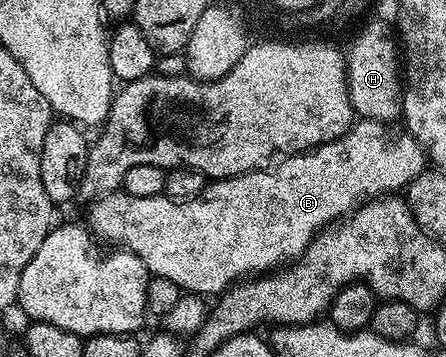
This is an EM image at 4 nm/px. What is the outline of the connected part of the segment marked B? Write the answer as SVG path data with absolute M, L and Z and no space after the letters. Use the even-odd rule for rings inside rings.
M356 120L345 135L329 143L282 158L266 169L212 180L203 189L202 197L188 201L172 201L166 195L134 197L122 191L108 193L90 202L85 221L100 242L108 241L111 247L137 255L151 277L169 279L187 295L222 295L240 279L266 275L298 261L327 226L374 198L406 190L411 181L425 172L429 158L423 146L410 135L391 138L387 129L390 128L381 121Z

